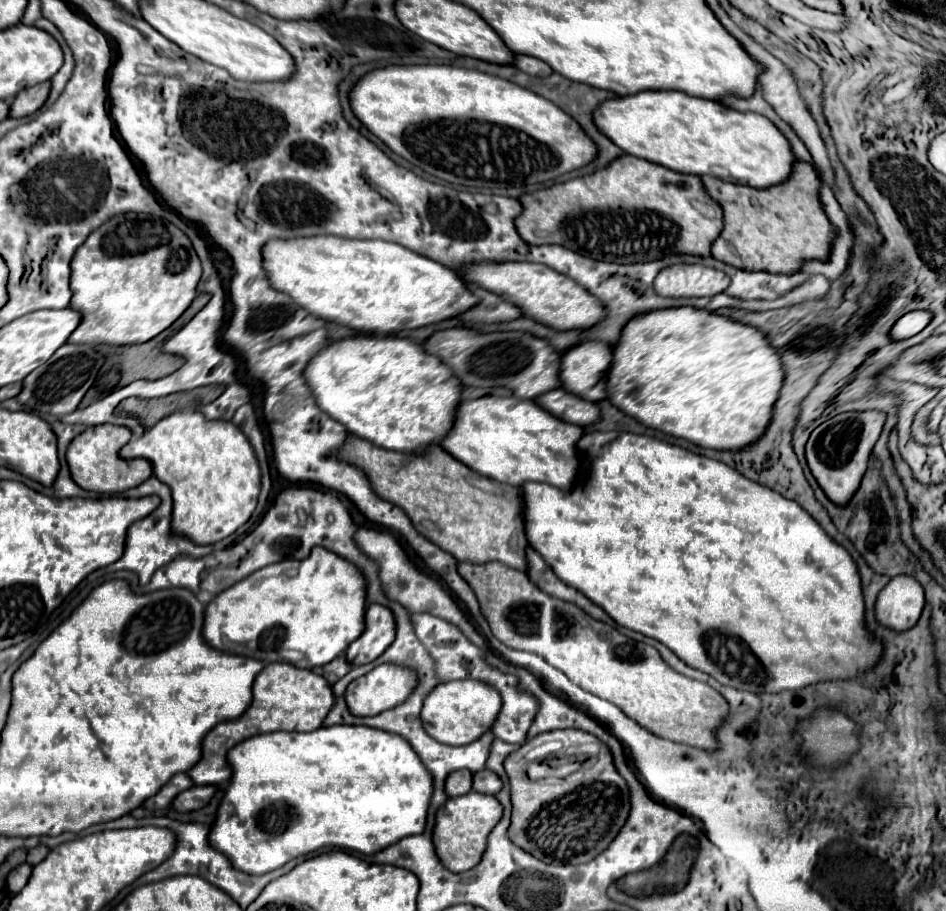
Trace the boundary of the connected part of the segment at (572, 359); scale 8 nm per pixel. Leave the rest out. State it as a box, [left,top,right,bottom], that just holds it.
[559,340,611,402]

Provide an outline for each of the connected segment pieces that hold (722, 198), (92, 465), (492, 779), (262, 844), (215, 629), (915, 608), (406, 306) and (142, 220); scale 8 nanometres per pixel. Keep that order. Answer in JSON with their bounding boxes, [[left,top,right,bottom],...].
[[701,162,833,272],[67,424,151,494],[473,770,503,794],[209,726,433,874],[203,548,365,668],[875,576,925,632],[263,236,477,332],[69,212,201,346]]

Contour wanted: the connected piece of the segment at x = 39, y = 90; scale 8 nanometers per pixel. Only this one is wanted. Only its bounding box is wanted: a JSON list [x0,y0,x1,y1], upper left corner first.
[9,82,49,118]

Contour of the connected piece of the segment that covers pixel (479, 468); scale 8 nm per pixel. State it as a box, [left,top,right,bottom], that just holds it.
[439,396,583,488]

